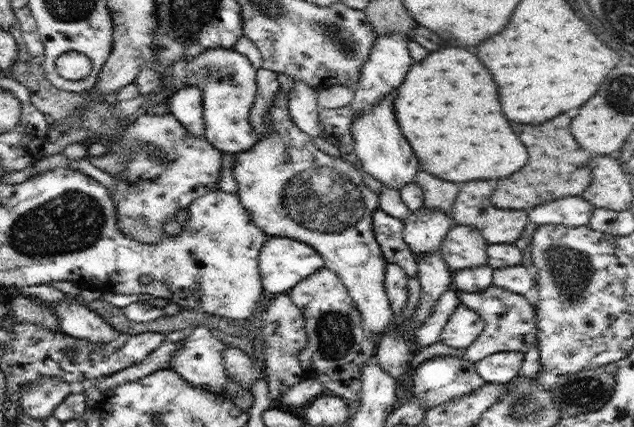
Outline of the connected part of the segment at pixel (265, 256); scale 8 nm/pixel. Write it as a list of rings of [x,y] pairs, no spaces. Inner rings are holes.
[[[268,236],[258,258],[261,283],[263,283],[264,291],[269,293],[287,293],[302,279],[308,278],[309,275],[325,266],[321,255],[313,247],[289,237]]]

